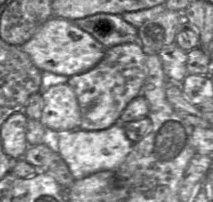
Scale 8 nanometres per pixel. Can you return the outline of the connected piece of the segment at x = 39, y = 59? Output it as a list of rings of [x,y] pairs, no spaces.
[[[53,16],[49,18],[21,48],[30,56],[41,71],[48,71],[71,77],[84,73],[103,58],[106,48],[90,33],[73,21]]]

